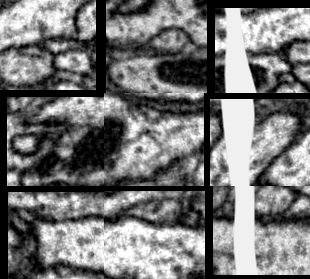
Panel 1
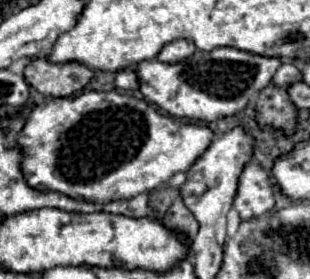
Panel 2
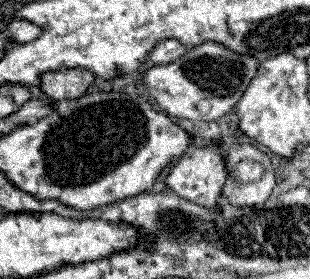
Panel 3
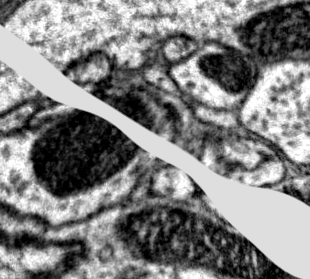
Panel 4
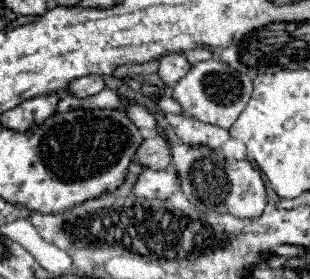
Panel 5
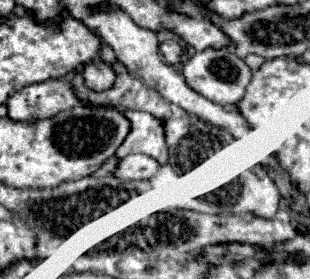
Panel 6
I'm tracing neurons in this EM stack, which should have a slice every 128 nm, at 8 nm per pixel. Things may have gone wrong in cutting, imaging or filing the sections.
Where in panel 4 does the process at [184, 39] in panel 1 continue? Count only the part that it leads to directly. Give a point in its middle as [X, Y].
[174, 50]

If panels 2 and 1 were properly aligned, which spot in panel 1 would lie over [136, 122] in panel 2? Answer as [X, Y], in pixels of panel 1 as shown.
[121, 122]

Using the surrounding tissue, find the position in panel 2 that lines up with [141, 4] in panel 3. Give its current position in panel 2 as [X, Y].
[150, 8]

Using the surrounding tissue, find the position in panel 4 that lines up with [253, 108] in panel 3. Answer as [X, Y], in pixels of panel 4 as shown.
[259, 108]

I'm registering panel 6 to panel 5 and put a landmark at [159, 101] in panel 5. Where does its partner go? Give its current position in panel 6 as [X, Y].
[162, 82]

